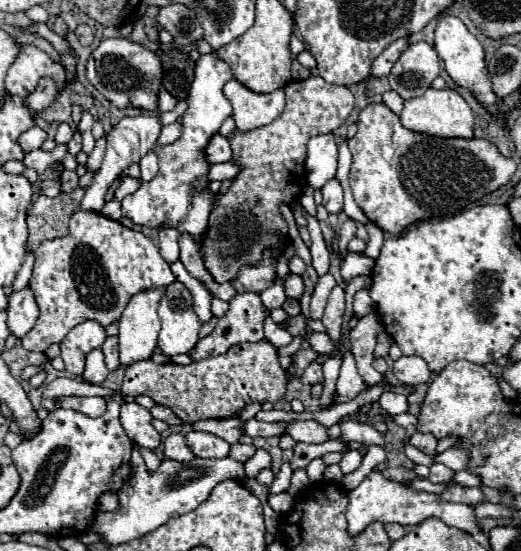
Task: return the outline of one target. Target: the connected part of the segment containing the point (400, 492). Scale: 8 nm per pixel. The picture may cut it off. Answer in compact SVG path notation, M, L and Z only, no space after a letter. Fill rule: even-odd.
M374 469L356 489L352 489L348 493L348 511L346 511L346 519L348 519L348 531L350 535L358 535L360 531L366 529L366 525L374 523L374 521L382 521L382 523L400 523L404 527L414 527L418 523L422 523L428 517L438 517L440 521L444 521L448 527L456 527L462 529L466 533L474 533L478 531L476 525L476 517L474 517L474 509L470 505L462 505L462 503L450 503L450 501L442 501L438 495L434 493L424 493L424 491L416 491L404 483L386 479L378 469Z

